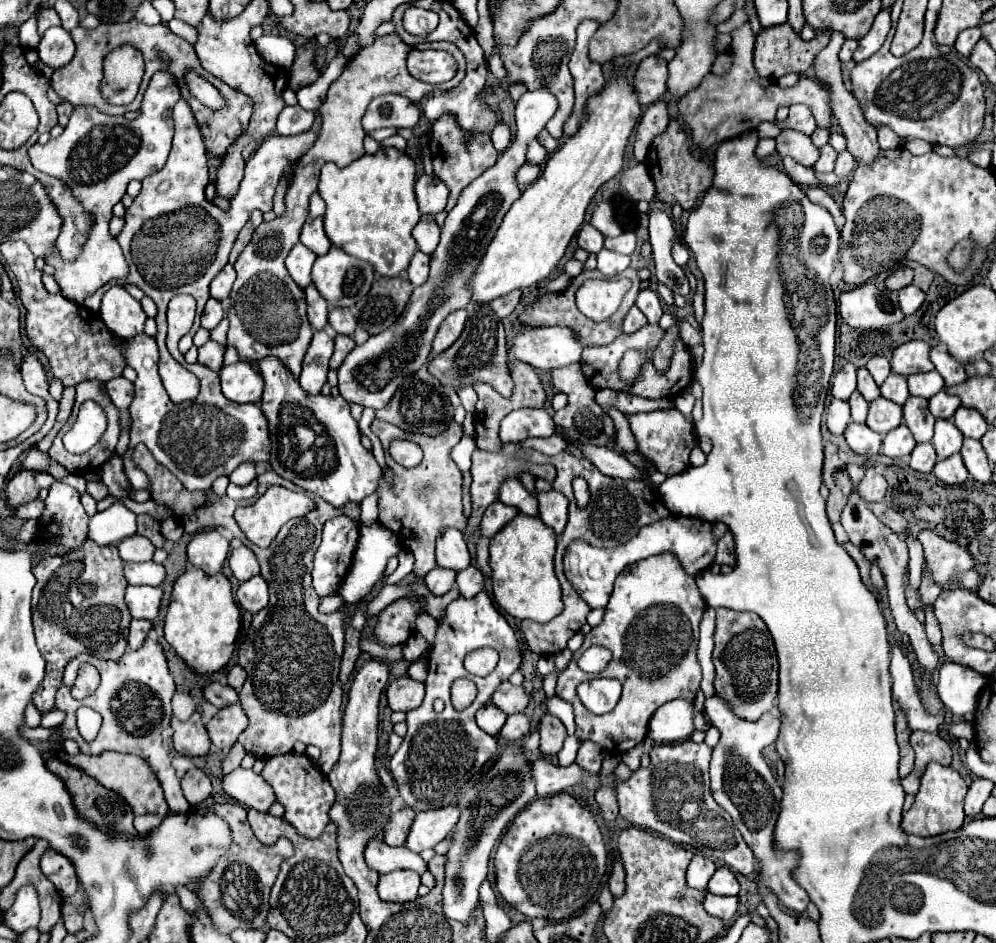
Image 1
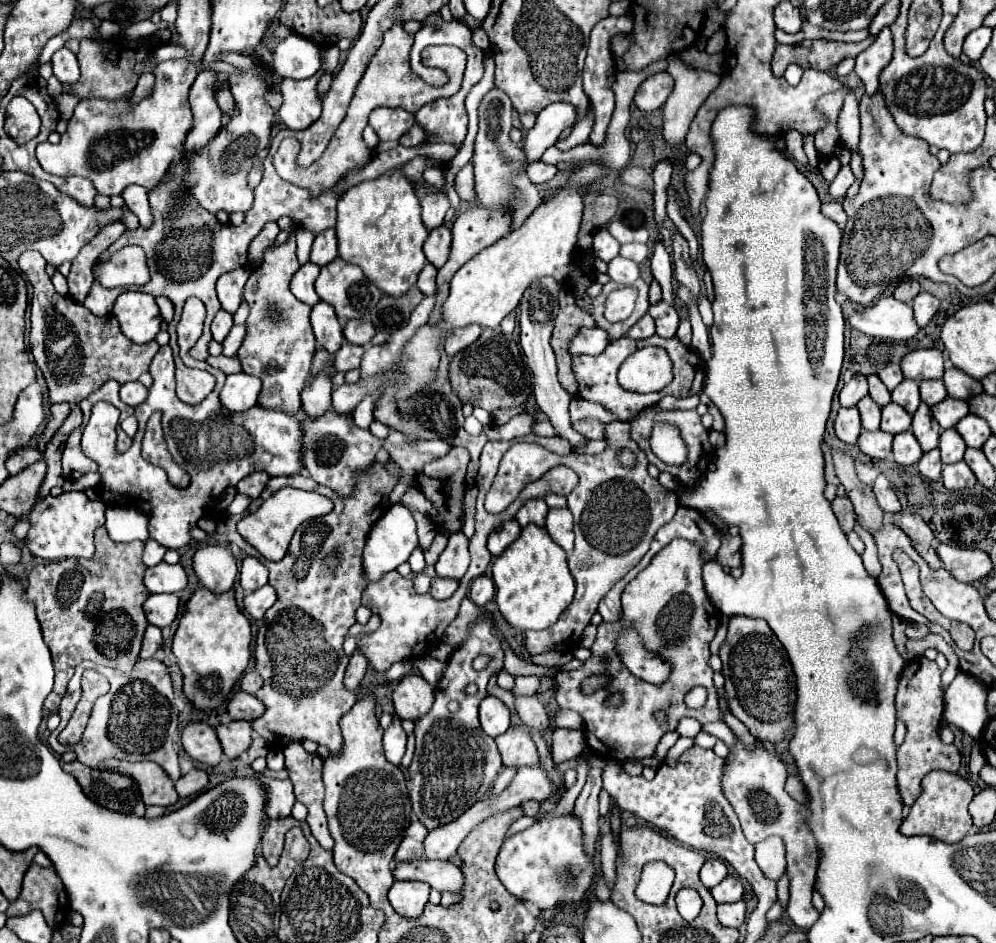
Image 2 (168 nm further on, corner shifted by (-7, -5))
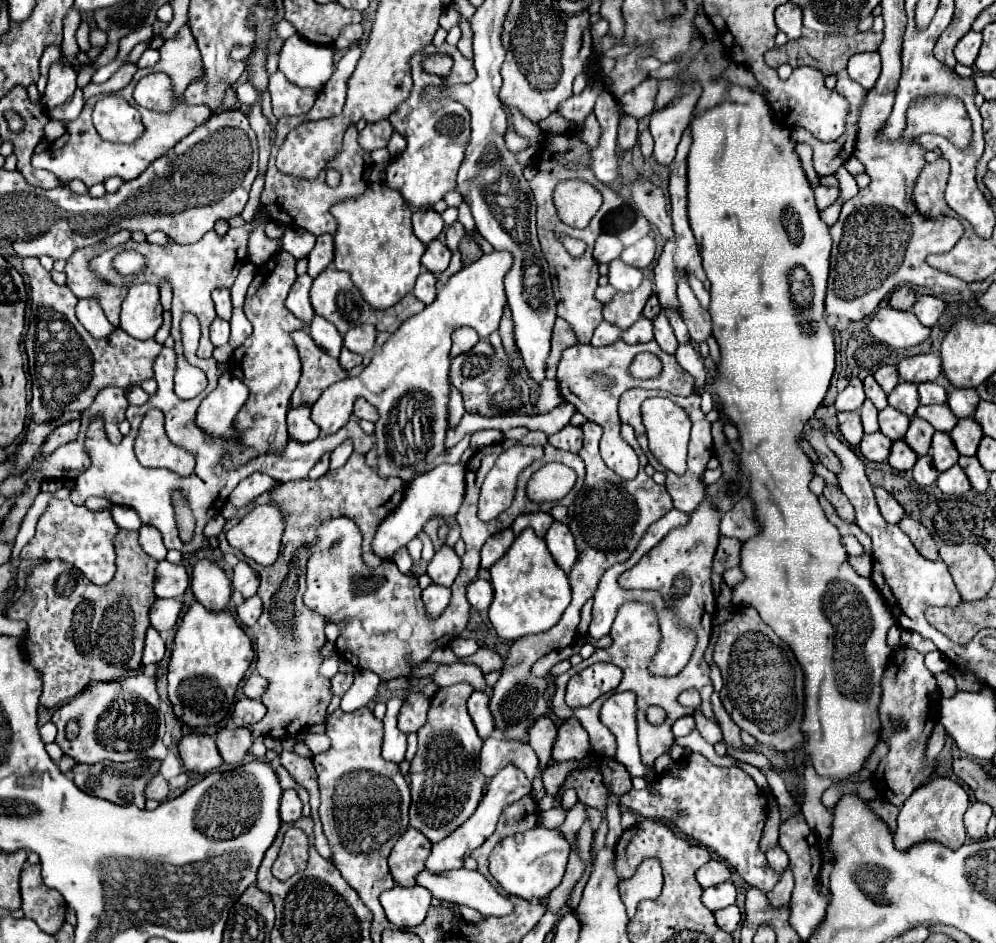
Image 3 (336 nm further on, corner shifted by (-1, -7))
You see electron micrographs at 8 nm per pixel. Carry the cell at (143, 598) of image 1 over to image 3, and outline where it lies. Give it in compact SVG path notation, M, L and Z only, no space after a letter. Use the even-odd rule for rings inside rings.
M156 599L150 607L150 623L154 629L170 631L180 615L182 601L180 599Z

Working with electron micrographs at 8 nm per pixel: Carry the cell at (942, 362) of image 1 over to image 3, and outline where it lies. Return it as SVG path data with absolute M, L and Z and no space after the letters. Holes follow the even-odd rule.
M952 389L948 393L948 405L956 417L972 417L978 407L978 393L976 389Z

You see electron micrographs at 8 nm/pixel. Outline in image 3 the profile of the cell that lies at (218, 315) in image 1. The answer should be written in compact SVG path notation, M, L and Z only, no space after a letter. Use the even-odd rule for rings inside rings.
M216 317L210 325L210 341L214 343L214 347L220 347L220 345L226 345L228 343L228 335L230 335L230 325L228 321Z

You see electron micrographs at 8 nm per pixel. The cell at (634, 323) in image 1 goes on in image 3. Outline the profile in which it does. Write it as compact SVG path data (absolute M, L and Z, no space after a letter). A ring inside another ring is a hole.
M640 317L630 329L626 329L622 333L622 339L630 345L634 343L646 343L646 341L652 341L654 335L652 335L652 321L646 319L646 317Z

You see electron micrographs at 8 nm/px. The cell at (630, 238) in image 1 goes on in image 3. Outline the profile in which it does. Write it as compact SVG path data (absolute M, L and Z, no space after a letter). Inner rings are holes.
M646 235L642 237L638 243L634 243L632 247L626 247L620 255L620 259L632 267L638 267L638 269L644 269L652 263L654 259L654 253L656 253L656 241Z

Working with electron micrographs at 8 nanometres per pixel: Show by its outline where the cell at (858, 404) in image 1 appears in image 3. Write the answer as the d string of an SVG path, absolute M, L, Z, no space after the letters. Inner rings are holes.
M868 399L860 407L860 417L862 417L864 433L876 433L878 431L878 409L872 407L872 403Z

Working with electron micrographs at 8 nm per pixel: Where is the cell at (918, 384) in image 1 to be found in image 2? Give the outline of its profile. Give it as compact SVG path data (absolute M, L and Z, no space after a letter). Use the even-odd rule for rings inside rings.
M922 381L920 383L920 395L926 405L936 405L942 399L946 399L946 389L942 381Z

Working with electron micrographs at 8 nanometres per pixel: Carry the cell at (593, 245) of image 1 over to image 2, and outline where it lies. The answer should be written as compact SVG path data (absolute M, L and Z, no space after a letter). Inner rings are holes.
M602 227L594 233L594 245L592 247L594 247L594 255L606 263L610 263L614 257L618 257L618 251L620 251L620 243L608 233L606 227Z

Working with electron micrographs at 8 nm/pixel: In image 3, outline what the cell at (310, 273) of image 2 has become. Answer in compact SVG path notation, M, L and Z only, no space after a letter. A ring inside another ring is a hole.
M306 273L306 275L300 275L292 289L290 289L290 295L286 299L286 307L298 317L302 319L304 323L310 323L312 317L314 317L314 309L312 309L312 303L310 303L310 285L312 285L312 277Z

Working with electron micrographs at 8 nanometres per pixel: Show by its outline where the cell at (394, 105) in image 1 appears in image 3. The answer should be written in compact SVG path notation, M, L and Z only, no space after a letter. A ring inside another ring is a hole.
M382 119L382 121L376 121L376 123L368 123L360 131L358 143L366 151L374 151L374 149L386 147L388 145L388 139L392 137L392 133L394 133L394 127L392 127L392 123L388 119Z

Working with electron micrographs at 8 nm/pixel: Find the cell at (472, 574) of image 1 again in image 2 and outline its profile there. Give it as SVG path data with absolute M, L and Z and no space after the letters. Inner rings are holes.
M532 523L522 529L520 537L500 557L494 559L492 579L484 575L474 579L470 585L470 599L480 607L486 605L494 597L496 585L496 603L502 617L510 627L520 631L548 629L574 597L574 577L566 563L566 551L552 541L544 527Z

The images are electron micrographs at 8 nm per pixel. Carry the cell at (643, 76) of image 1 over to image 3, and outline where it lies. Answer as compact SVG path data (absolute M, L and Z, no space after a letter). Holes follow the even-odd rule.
M648 77L638 87L634 87L632 91L628 91L628 93L624 93L620 97L622 111L626 115L636 117L636 119L642 119L642 117L652 115L654 101L656 101L656 93L658 93L658 79Z

